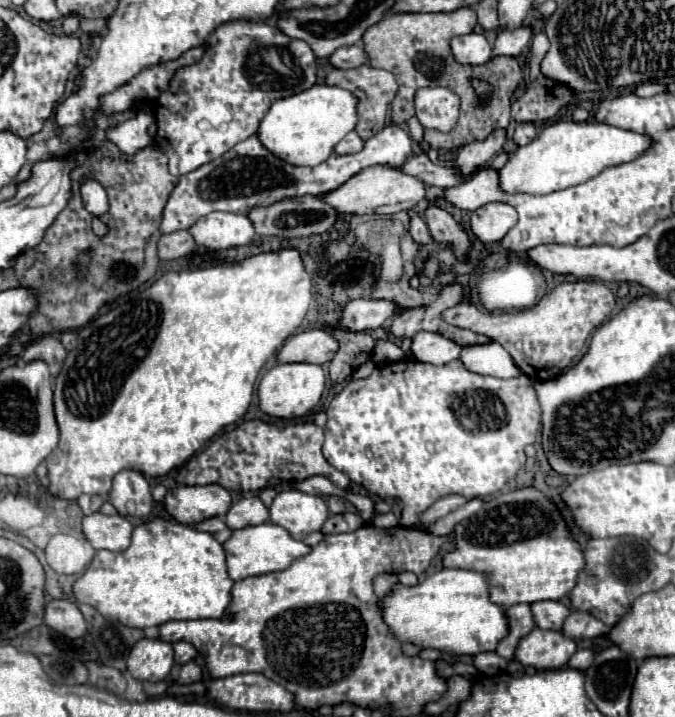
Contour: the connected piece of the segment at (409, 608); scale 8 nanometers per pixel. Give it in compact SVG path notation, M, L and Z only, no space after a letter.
M441 569L429 575L425 581L409 587L409 585L393 585L391 593L379 601L383 605L383 621L391 633L395 633L397 641L411 641L421 649L437 649L447 655L477 655L483 651L495 651L497 643L507 635L507 619L499 605L489 601L489 583L487 575L465 571L465 569Z

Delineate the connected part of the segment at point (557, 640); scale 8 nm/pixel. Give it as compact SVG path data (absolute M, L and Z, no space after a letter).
M535 627L527 637L523 637L523 641L519 641L519 653L515 653L513 659L525 667L559 669L575 651L577 647L573 639L559 631L543 631Z

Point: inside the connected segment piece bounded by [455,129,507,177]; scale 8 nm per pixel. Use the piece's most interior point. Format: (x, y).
(475, 155)

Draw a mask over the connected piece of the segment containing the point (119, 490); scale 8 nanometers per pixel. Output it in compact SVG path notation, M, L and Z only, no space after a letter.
M123 469L121 473L115 475L109 501L123 517L127 515L145 517L151 513L151 507L153 507L151 487L145 475L133 469Z

